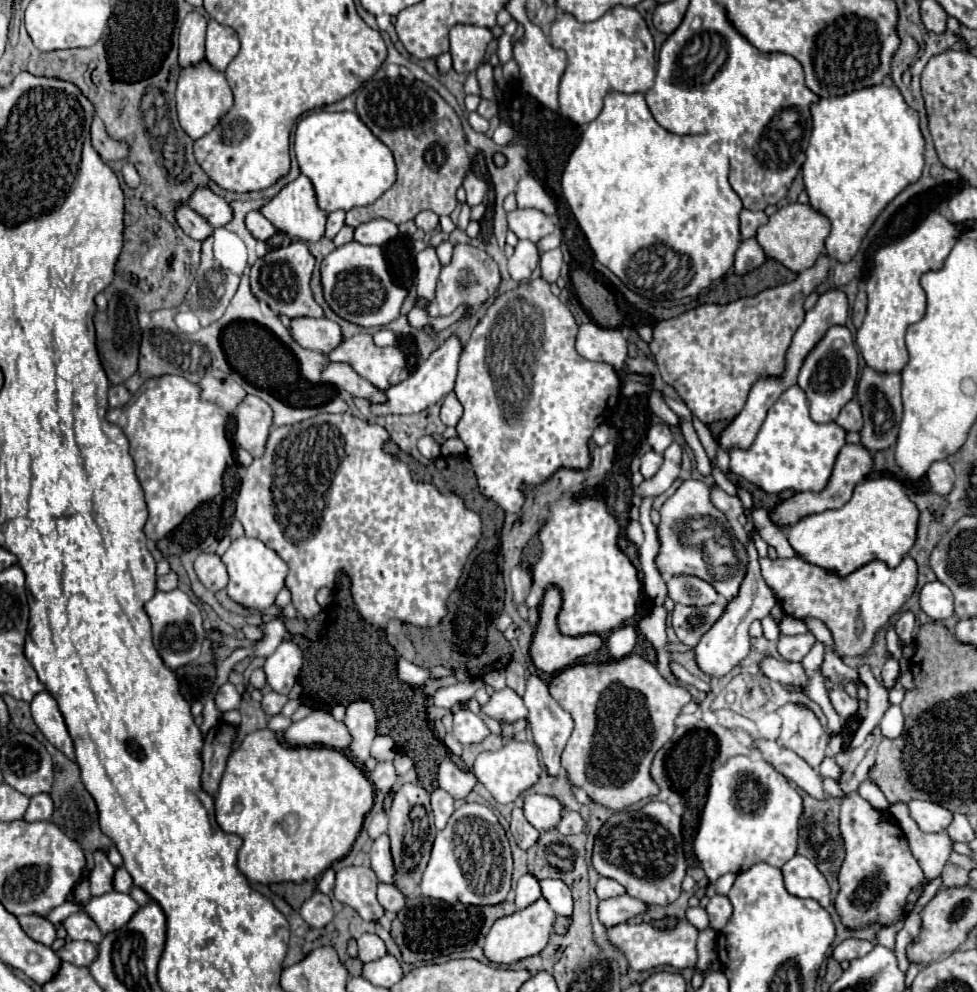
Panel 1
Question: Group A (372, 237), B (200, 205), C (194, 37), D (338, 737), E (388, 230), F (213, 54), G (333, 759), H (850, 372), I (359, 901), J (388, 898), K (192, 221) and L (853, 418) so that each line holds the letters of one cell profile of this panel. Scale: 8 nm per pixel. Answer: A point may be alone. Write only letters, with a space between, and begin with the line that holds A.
A E
B
C
D
F
G
H
I
J
K
L

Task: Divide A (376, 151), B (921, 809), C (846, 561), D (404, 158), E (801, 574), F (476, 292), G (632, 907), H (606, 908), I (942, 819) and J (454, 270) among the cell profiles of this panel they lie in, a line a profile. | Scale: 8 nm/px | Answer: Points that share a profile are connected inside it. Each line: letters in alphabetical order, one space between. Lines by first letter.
A
B I
C
D
E
F J
G H

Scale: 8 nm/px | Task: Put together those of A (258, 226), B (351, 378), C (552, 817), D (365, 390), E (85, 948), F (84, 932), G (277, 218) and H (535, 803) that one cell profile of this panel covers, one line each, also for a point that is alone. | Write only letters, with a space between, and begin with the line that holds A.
A
B D
C H
E
F
G

